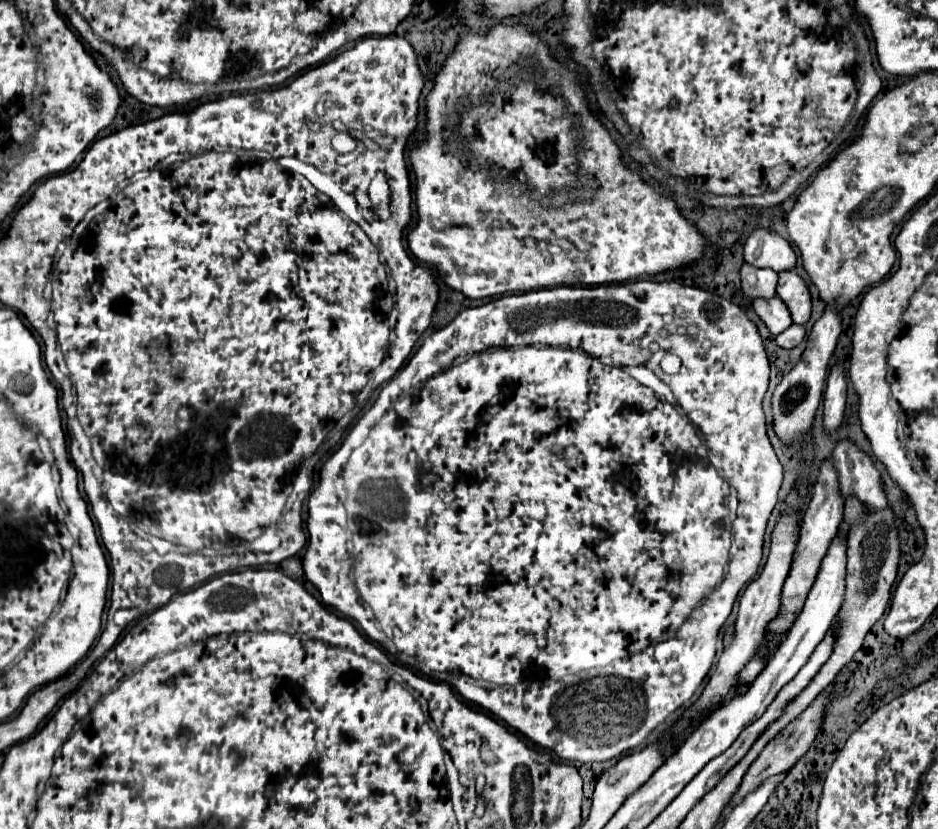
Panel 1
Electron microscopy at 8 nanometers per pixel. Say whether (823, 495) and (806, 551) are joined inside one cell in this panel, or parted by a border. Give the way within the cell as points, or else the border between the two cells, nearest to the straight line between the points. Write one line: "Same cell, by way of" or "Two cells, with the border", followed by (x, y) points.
Same cell, by way of (811, 526)

